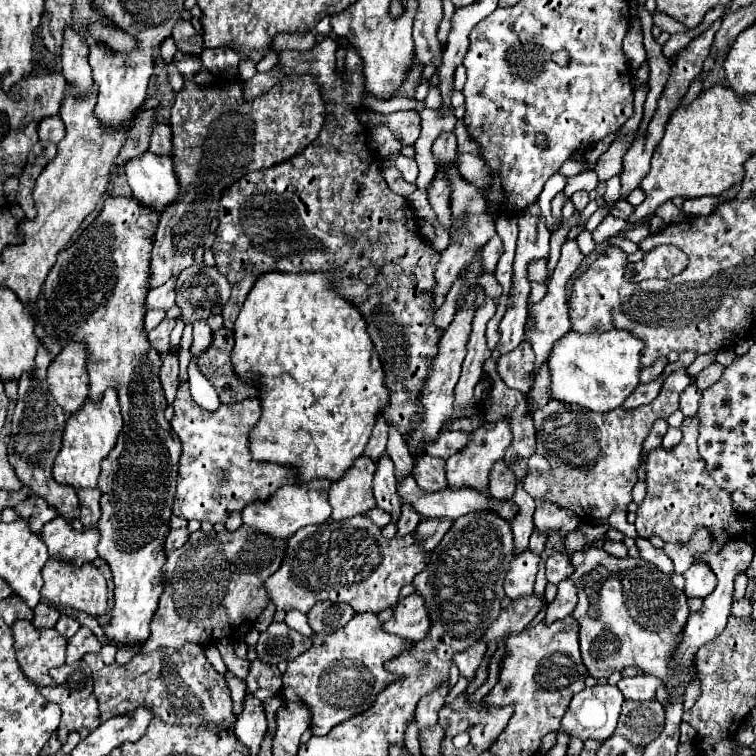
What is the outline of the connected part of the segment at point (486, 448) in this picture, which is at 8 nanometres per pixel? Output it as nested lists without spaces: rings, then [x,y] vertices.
[[[509,422],[505,424],[483,424],[473,432],[473,440],[467,444],[465,450],[457,452],[455,456],[447,458],[445,470],[447,470],[447,482],[449,488],[461,488],[461,486],[473,486],[473,490],[487,490],[489,484],[489,470],[491,466],[503,458],[505,448],[511,444],[511,432]]]

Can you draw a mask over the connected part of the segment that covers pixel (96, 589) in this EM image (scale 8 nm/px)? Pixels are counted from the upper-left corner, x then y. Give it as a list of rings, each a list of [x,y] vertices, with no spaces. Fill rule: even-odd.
[[[47,560],[47,564],[43,566],[43,590],[41,596],[45,600],[49,600],[49,606],[57,608],[73,608],[73,610],[81,610],[89,616],[101,616],[107,610],[107,582],[103,578],[103,574],[93,566],[93,564],[83,564],[81,568],[73,566],[73,564],[65,564],[59,560]]]

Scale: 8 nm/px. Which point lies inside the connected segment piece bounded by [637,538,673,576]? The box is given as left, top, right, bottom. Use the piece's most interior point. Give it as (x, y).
(648, 553)

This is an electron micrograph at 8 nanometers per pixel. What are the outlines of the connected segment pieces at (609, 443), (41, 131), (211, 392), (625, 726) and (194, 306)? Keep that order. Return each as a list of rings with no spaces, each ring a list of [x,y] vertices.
[[[677,370],[663,382],[663,388],[659,396],[641,408],[635,410],[611,410],[605,414],[597,414],[591,410],[581,410],[579,406],[565,406],[557,400],[549,400],[547,406],[535,410],[533,422],[537,428],[537,454],[545,456],[545,450],[549,450],[549,464],[553,472],[549,474],[549,502],[557,504],[563,510],[571,510],[577,516],[593,518],[593,520],[607,520],[613,510],[627,510],[627,504],[631,502],[631,488],[637,482],[637,468],[639,468],[639,456],[643,442],[659,418],[669,418],[673,410],[679,410],[679,396],[681,392],[693,382],[693,376],[687,370]]]
[[[49,116],[49,118],[43,118],[41,126],[37,128],[37,134],[39,134],[39,140],[57,144],[65,134],[65,126],[59,116]]]
[[[192,356],[188,366],[190,392],[193,399],[202,408],[214,412],[220,405],[220,400],[215,388],[199,371],[198,357]]]
[[[625,700],[615,732],[631,740],[633,744],[647,746],[661,734],[663,722],[665,722],[665,712],[661,702]]]
[[[193,264],[177,276],[177,300],[181,308],[179,320],[193,324],[207,320],[213,314],[221,314],[225,302],[231,296],[231,286],[215,266]]]

